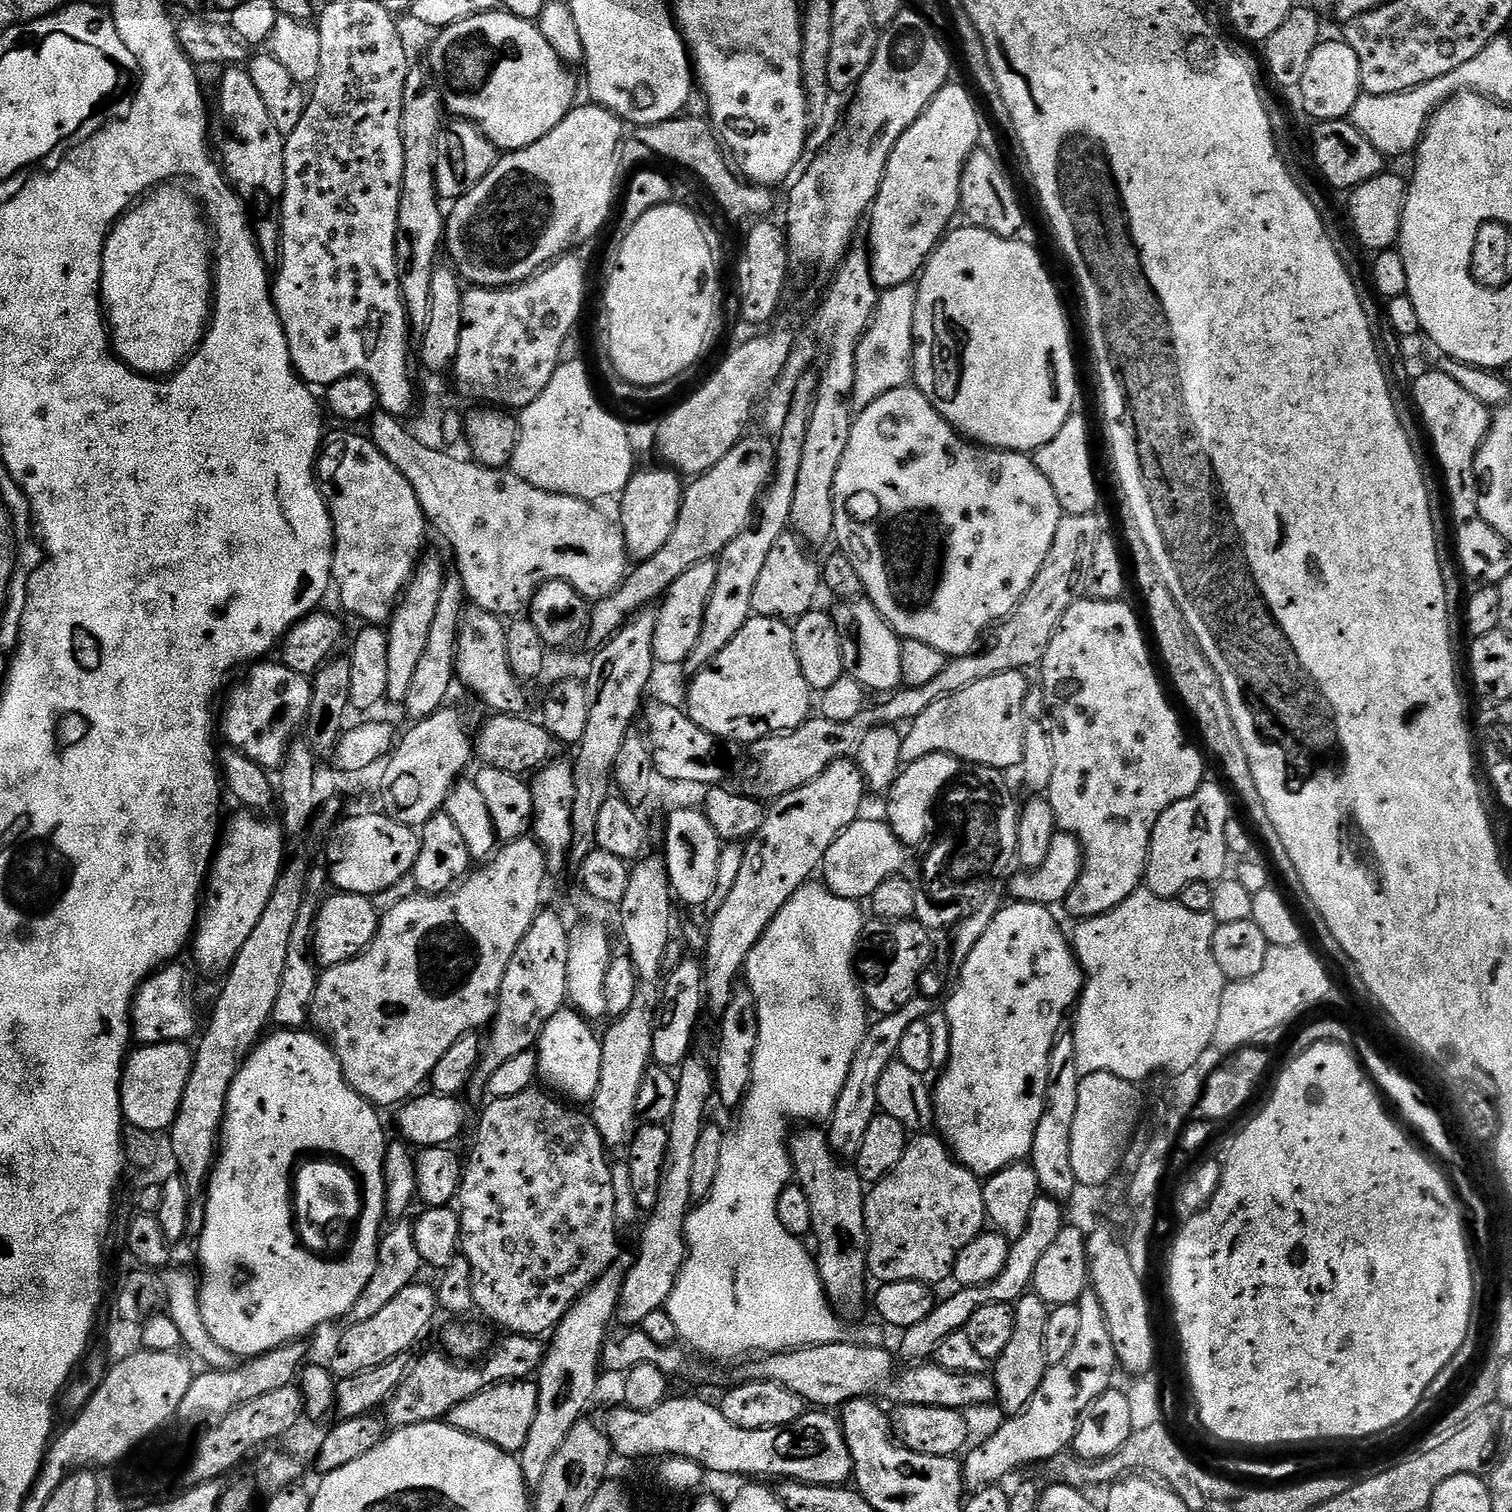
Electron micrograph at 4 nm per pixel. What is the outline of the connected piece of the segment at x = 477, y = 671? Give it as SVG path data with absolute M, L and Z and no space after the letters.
M472 606L467 609L456 643L455 675L493 713L502 716L523 716L529 710L525 685L514 674L506 654L505 621L491 612Z

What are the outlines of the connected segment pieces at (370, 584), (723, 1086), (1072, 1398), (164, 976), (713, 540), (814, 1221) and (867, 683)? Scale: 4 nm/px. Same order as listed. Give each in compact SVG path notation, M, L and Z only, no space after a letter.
M356 430L344 431L348 432L329 435L318 457L319 479L332 487L327 489L326 503L332 513L334 592L340 595L340 604L350 615L364 620L360 622L368 626L384 626L392 619L392 609L416 571L416 565L425 551L424 535L430 532L430 525L424 519L414 486L402 478L400 471L384 457L382 450L378 450L367 435L359 436Z
M740 986L733 991L726 1010L719 1013L718 1020L720 1020L720 1041L716 1044L716 1064L714 1060L714 1096L726 1107L736 1110L743 1104L744 1097L748 1095L748 1087L752 1084L752 1059L758 1046L758 1030L760 1029L756 1000L747 987Z
M1095 1291L1084 1292L1079 1306L1080 1332L1070 1354L1066 1354L1062 1362L1049 1367L1042 1378L1042 1386L1034 1390L1034 1398L1030 1398L1022 1411L1009 1415L992 1438L973 1447L963 1457L964 1483L969 1489L979 1490L999 1485L1003 1476L1010 1475L1023 1464L1040 1466L1045 1460L1054 1458L1054 1454L1069 1451L1082 1414L1102 1393L1113 1387L1112 1375L1118 1369L1118 1361Z
M172 962L167 965L163 970L157 970L152 975L145 978L140 983L140 989L136 992L136 997L132 999L132 1040L137 1045L143 1046L146 1044L178 1044L181 1042L191 1041L191 1036L195 1037L198 1032L198 1024L196 1028L196 976L197 973L191 967L187 968L186 965L180 964L181 962Z
M745 435L733 446L730 454L718 462L718 466L695 477L685 487L678 522L674 522L674 530L666 546L662 546L654 558L639 561L620 583L620 588L614 590L614 594L605 600L595 601L586 633L586 640L592 646L606 643L636 613L655 605L667 594L668 588L678 582L686 570L690 570L690 566L703 560L716 560L720 551L730 546L730 542L734 542L734 538L738 538L738 534L748 527L757 511L758 501L776 470L775 443L771 439L768 441L767 435L752 435Z
M808 1124L799 1128L802 1129L795 1129L789 1137L788 1153L793 1177L809 1199L813 1260L829 1303L839 1315L850 1319L859 1314L864 1304L864 1276L869 1275L864 1247L867 1243L866 1188L856 1170L834 1153L828 1135L821 1127Z
M841 600L831 609L834 626L838 626L838 638L842 642L844 671L856 679L869 693L891 694L901 687L902 654L901 637L889 626L871 600Z

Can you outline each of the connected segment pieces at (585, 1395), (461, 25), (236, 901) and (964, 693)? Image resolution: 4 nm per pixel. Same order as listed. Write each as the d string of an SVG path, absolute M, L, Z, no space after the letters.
M613 1266L603 1272L579 1296L560 1325L551 1333L552 1341L547 1341L544 1360L534 1380L538 1390L538 1414L534 1414L526 1446L522 1446L518 1453L520 1469L529 1489L534 1490L540 1485L554 1454L558 1454L562 1442L566 1442L566 1434L574 1430L579 1420L585 1419L587 1412L584 1411L596 1396L596 1383L602 1377L604 1342L610 1335L608 1327L616 1320L616 1307L624 1285L625 1273L619 1272L618 1268Z
M497 10L476 14L462 22L454 22L449 28L435 33L436 41L428 52L427 65L437 84L442 89L444 107L453 117L469 120L480 133L501 153L516 152L519 148L546 138L566 114L577 107L576 80L542 38L535 23L518 18L512 12Z
M240 810L237 813L223 829L206 877L207 895L203 897L194 933L195 967L201 973L224 974L232 967L232 959L242 950L254 926L258 926L258 918L262 918L262 910L266 910L286 863L283 827L277 821L275 824L272 820L264 820L268 818L255 812Z
M1024 672L994 674L966 686L966 690L958 690L958 694L942 698L942 702L934 702L907 725L908 733L905 731L902 736L901 761L913 764L918 758L926 758L926 754L949 752L965 765L1019 769L1024 745L1022 702L1026 702L1030 687L1026 677Z

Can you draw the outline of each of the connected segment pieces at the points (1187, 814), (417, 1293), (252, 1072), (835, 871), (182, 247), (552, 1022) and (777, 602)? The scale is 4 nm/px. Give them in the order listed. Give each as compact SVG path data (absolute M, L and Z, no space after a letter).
M1205 782L1197 792L1190 794L1190 798L1174 802L1174 806L1170 806L1158 818L1150 838L1148 868L1143 879L1146 887L1156 896L1171 900L1179 897L1190 882L1212 884L1227 873L1224 871L1228 868L1230 853L1226 846L1226 822L1230 812L1229 793L1225 792L1218 785Z
M413 1282L388 1303L374 1318L366 1318L366 1322L349 1323L348 1329L340 1336L336 1349L332 1352L330 1371L337 1380L350 1378L350 1374L362 1374L362 1370L374 1370L374 1366L382 1366L382 1362L390 1362L390 1358L398 1358L408 1351L424 1336L424 1331L432 1324L438 1313L436 1289L430 1283Z
M272 1030L267 1033L256 1044L254 1048L245 1057L243 1064L240 1065L236 1077L230 1086L228 1101L224 1110L224 1120L222 1123L222 1131L218 1137L218 1155L214 1160L214 1167L210 1172L210 1179L206 1184L206 1220L202 1226L202 1234L198 1238L198 1268L204 1271L204 1281L199 1281L199 1294L201 1300L202 1318L205 1319L206 1328L210 1330L210 1337L213 1338L223 1349L232 1351L239 1358L251 1358L261 1356L275 1348L283 1348L284 1345L292 1343L293 1340L304 1340L308 1338L315 1328L320 1328L323 1324L328 1324L331 1320L344 1320L348 1311L354 1306L360 1298L362 1292L366 1290L366 1286L370 1282L370 1278L376 1269L376 1259L378 1258L378 1245L382 1229L386 1224L384 1214L384 1149L386 1147L386 1139L384 1140L384 1124L380 1121L381 1113L377 1111L371 1102L366 1098L362 1098L356 1091L344 1081L342 1074L342 1066L338 1062L338 1058L334 1054L334 1050L329 1048L327 1040L321 1038L312 1030Z
M865 818L856 819L854 823L831 844L824 855L820 867L820 874L824 876L822 877L822 882L829 892L832 892L836 897L857 902L867 901L874 894L874 890L878 890L878 886L882 886L882 882L886 882L888 876L897 875L897 873L903 869L900 867L903 866L904 855L906 855L904 845L901 844L900 839L893 834L892 828L888 823L883 819L864 819Z
M160 186L128 209L108 231L104 243L100 298L112 351L141 376L168 378L200 346L214 307L214 240L195 195L184 186Z
M565 1006L544 1023L540 1043L535 1049L539 1079L545 1080L549 1089L557 1088L552 1090L559 1093L565 1101L577 1105L587 1105L592 1101L598 1090L598 1078L602 1074L601 1037L588 1024L591 1023L579 1012Z
M791 531L784 532L770 549L764 569L754 585L752 610L755 615L795 622L802 614L813 611L816 595L822 592L822 564L808 552L803 540Z

